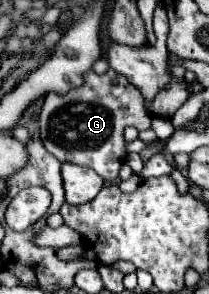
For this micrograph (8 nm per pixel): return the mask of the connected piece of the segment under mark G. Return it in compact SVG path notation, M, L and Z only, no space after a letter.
M109 70L105 74L89 72L85 84L65 96L47 94L39 114L39 136L49 154L59 162L93 168L105 182L115 182L125 160L123 130L127 126L149 128L151 114L141 92L125 76Z

